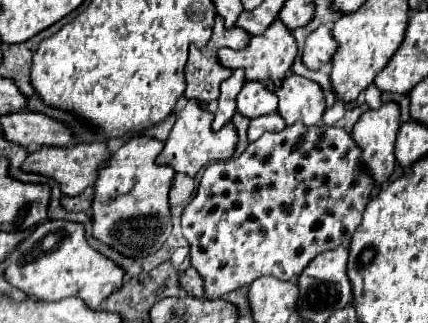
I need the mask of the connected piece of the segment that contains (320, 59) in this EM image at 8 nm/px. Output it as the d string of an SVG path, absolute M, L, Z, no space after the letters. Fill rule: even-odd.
M319 27L313 31L303 49L303 63L307 69L319 69L325 63L331 61L335 55L335 37L331 37L331 31L327 27Z

